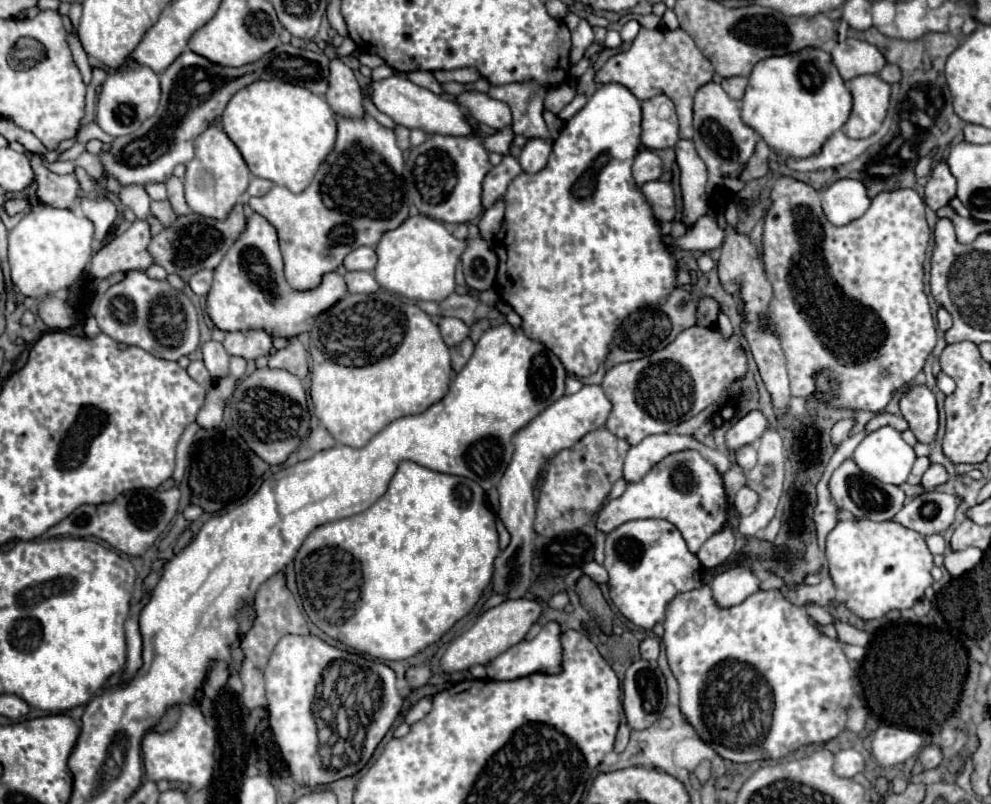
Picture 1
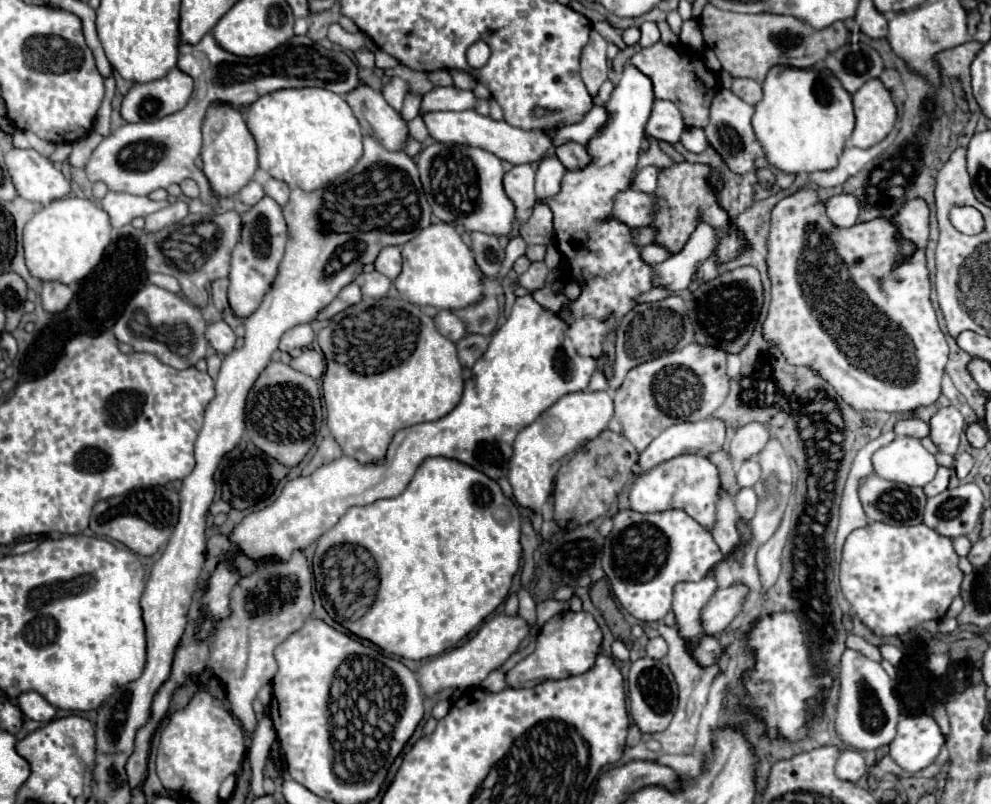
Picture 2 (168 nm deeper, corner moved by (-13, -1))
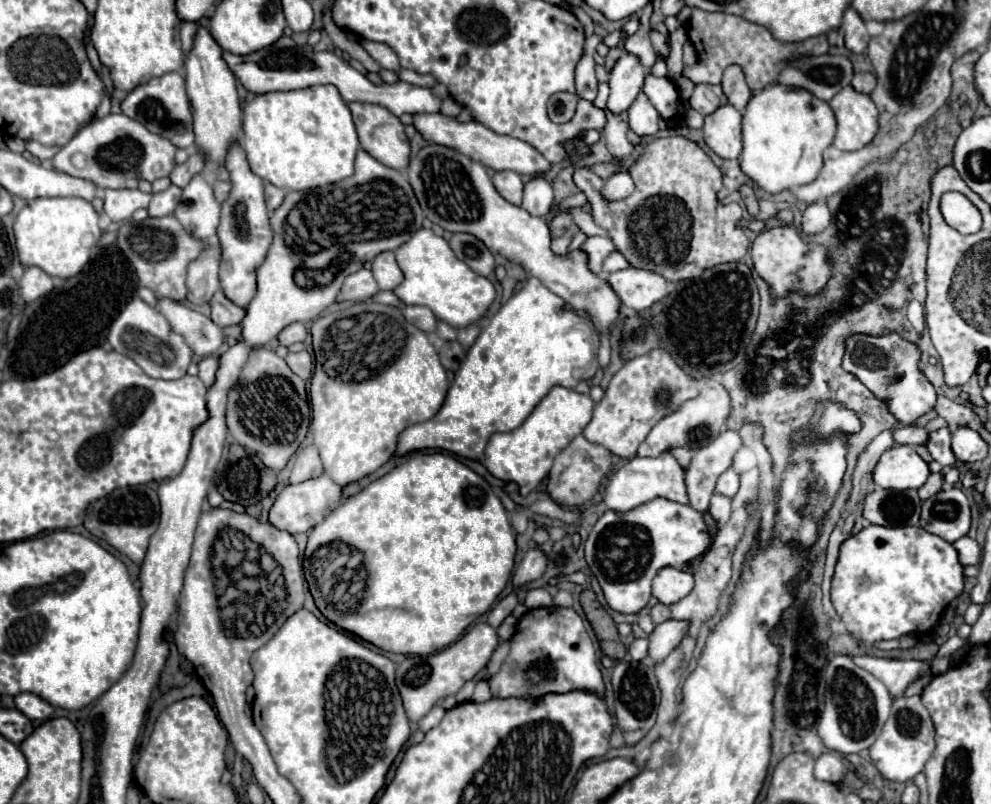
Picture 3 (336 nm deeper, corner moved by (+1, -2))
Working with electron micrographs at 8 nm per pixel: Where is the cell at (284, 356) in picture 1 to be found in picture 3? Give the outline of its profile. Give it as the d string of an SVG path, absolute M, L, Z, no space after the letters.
M300 351L300 353L288 353L286 363L288 363L288 367L290 367L298 377L302 377L304 381L308 381L308 379L312 377L314 365L312 365L312 357L310 357L306 351Z

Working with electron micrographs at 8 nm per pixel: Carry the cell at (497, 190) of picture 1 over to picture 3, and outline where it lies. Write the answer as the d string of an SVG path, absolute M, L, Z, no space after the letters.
M498 171L492 177L492 183L494 183L496 191L506 201L510 201L512 205L520 205L520 201L522 201L522 187L524 187L522 175L518 175L514 171Z

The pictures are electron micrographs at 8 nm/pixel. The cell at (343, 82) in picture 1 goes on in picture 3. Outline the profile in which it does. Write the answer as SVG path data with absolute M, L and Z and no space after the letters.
M354 101L354 103L348 103L348 109L352 111L354 125L356 125L362 149L368 151L374 159L378 159L380 163L384 163L384 165L388 165L392 169L400 169L400 171L406 169L408 159L410 159L410 145L406 143L404 125L400 123L400 119L396 115L392 115L386 107L380 107L376 103Z

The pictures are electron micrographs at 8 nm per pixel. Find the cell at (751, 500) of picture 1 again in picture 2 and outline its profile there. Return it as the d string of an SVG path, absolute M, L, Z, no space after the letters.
M744 488L744 490L738 490L738 494L734 494L732 500L734 500L734 506L738 510L738 516L744 522L748 522L756 512L756 502L758 502L756 492L752 488Z

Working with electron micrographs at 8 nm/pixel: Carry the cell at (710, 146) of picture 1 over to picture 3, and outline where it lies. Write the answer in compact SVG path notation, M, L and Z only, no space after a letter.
M730 103L704 117L704 141L722 159L738 159L742 153L742 113Z

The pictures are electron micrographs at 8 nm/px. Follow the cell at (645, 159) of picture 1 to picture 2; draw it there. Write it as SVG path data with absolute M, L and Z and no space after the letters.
M646 166L642 170L636 172L636 176L632 178L632 188L638 192L646 192L652 194L656 190L656 178L658 178L658 168L654 166Z

